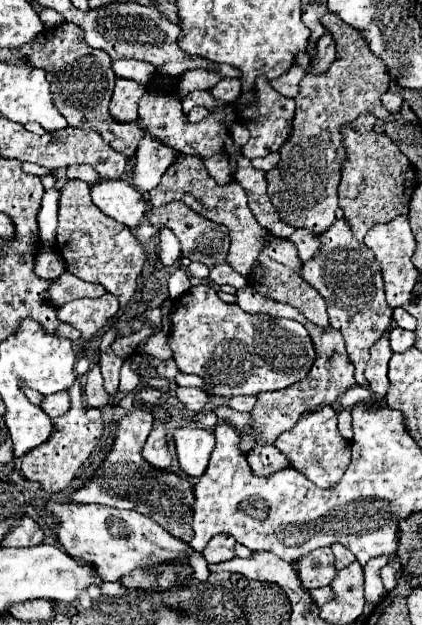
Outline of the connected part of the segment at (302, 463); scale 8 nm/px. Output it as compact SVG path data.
M335 410L325 412L325 434L281 434L275 446L293 462L295 470L305 474L313 484L321 488L335 486L351 462L351 442L337 432Z

